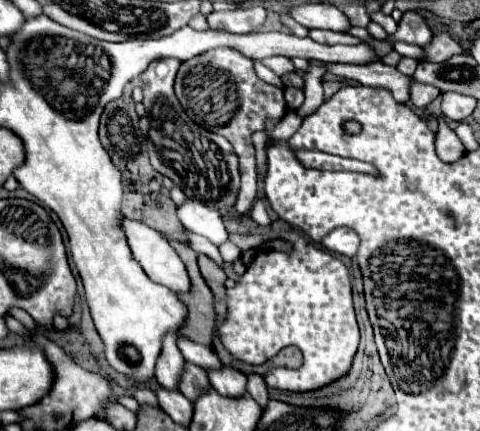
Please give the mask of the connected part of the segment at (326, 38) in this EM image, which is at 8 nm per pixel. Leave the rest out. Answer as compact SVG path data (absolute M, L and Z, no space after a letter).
M310 30L308 36L310 36L314 42L320 42L320 44L357 45L369 42L369 40L354 38L354 36L344 34L344 32L330 32L330 30Z

